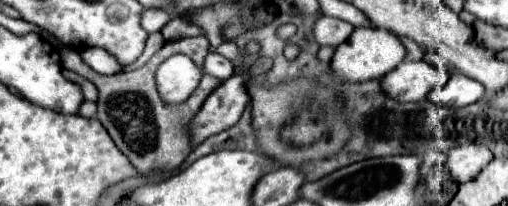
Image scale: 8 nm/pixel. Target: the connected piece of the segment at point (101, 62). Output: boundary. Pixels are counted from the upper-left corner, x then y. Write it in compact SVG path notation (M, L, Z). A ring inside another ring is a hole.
M85 47L79 51L79 55L83 57L83 61L95 69L97 73L103 73L103 75L115 75L115 73L121 73L123 71L123 65L111 55L107 53L105 49L99 49L99 47Z

